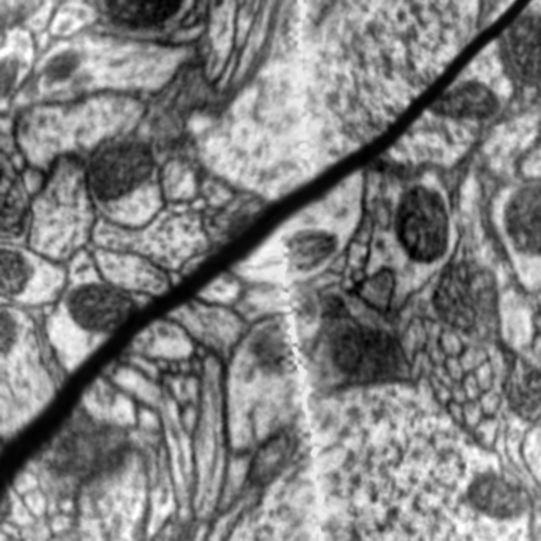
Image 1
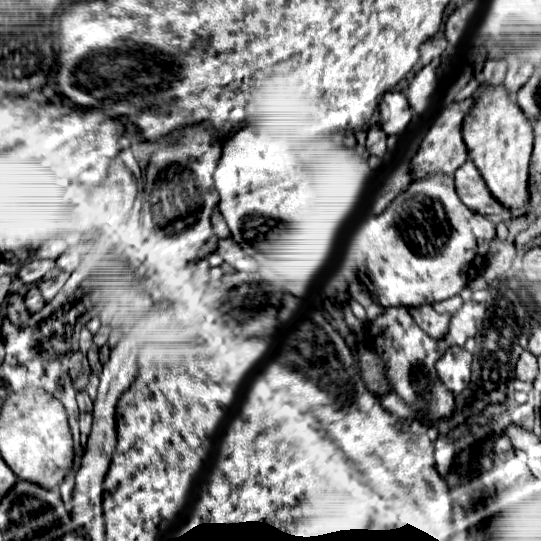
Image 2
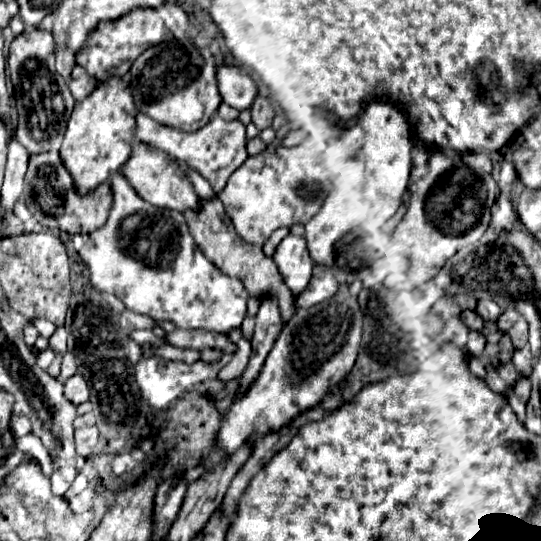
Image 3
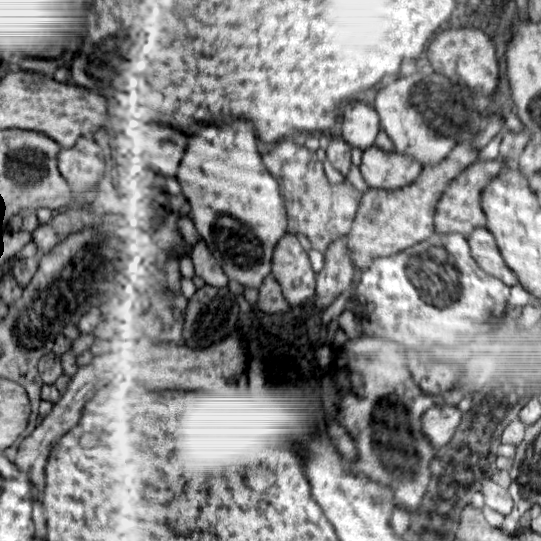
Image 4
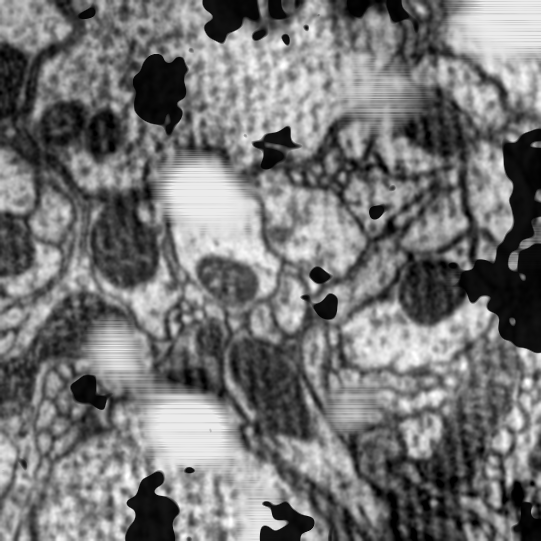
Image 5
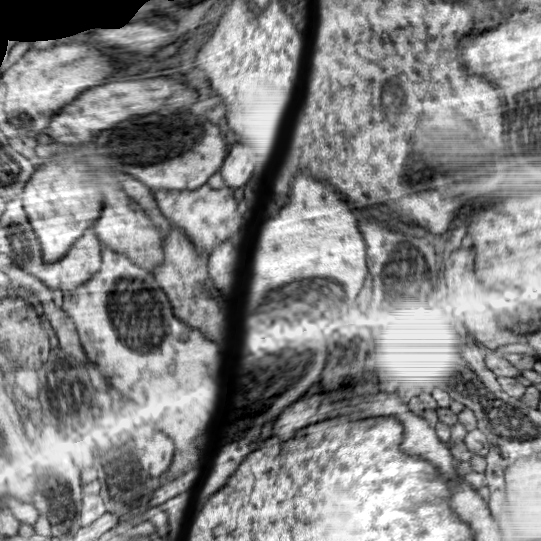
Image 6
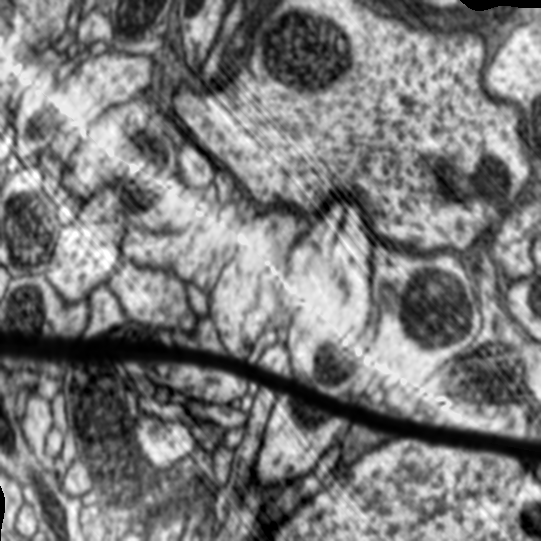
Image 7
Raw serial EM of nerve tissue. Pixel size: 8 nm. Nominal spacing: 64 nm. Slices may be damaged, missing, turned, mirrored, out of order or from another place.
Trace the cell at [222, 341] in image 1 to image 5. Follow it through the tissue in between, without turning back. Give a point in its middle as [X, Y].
[376, 271]

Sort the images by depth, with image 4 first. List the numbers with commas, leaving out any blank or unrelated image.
4, 2, 6, 5, 3, 7, 1

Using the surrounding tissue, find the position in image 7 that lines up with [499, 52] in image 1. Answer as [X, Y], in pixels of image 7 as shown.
[525, 130]

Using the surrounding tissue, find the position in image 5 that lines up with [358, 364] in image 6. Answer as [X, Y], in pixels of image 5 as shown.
[191, 357]

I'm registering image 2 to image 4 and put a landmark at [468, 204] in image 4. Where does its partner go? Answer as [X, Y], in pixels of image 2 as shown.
[453, 141]

